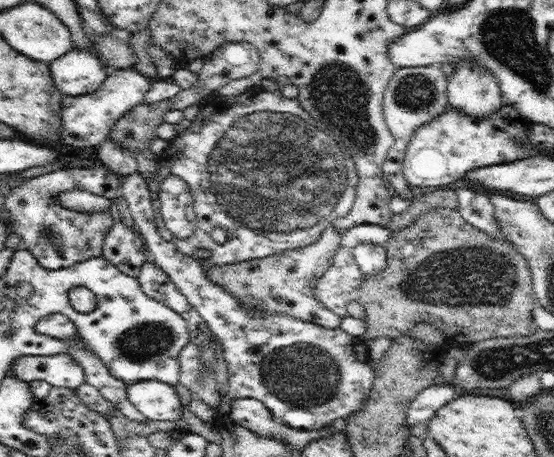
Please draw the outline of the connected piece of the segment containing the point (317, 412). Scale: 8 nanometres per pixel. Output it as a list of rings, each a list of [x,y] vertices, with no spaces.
[[[138,172],[122,178],[119,194],[127,201],[134,218],[133,229],[145,242],[148,260],[168,274],[223,346],[229,391],[222,395],[219,415],[228,416],[233,401],[254,398],[271,411],[276,423],[315,430],[337,418],[347,420],[350,414],[362,409],[374,381],[374,368],[363,336],[351,336],[341,327],[323,328],[314,322],[303,322],[290,314],[255,317],[242,302],[208,279],[197,258],[183,255],[159,234],[148,182]]]

